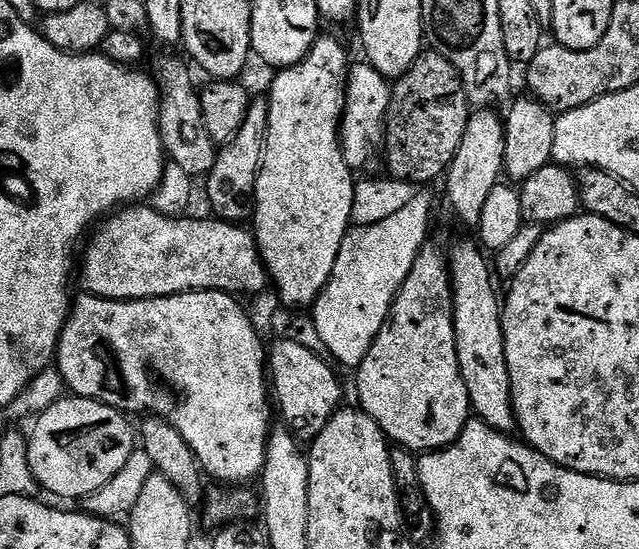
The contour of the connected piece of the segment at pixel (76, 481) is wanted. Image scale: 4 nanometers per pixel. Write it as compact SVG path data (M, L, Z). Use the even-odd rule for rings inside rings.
M62 397L36 416L37 424L33 427L33 435L28 436L29 465L38 488L42 492L50 491L61 499L80 501L94 495L123 465L127 465L127 457L135 450L135 427L128 423L126 416L117 408L100 403L97 399L80 397Z

